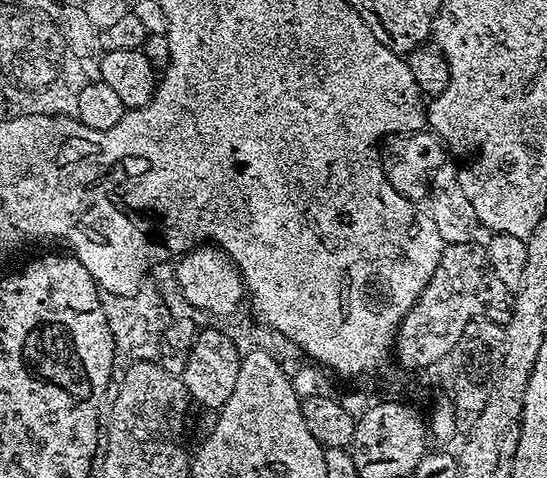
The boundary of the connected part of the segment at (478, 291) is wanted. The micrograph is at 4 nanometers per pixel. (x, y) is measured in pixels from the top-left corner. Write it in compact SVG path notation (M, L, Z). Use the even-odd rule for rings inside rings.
M479 241L446 244L433 277L421 293L423 307L427 307L427 299L439 299L439 307L447 311L447 319L455 319L459 327L465 327L471 320L480 317L505 325L510 321L515 308L515 296L516 292L506 288L504 282L494 273L488 248ZM443 291L447 291L447 295L443 295Z

